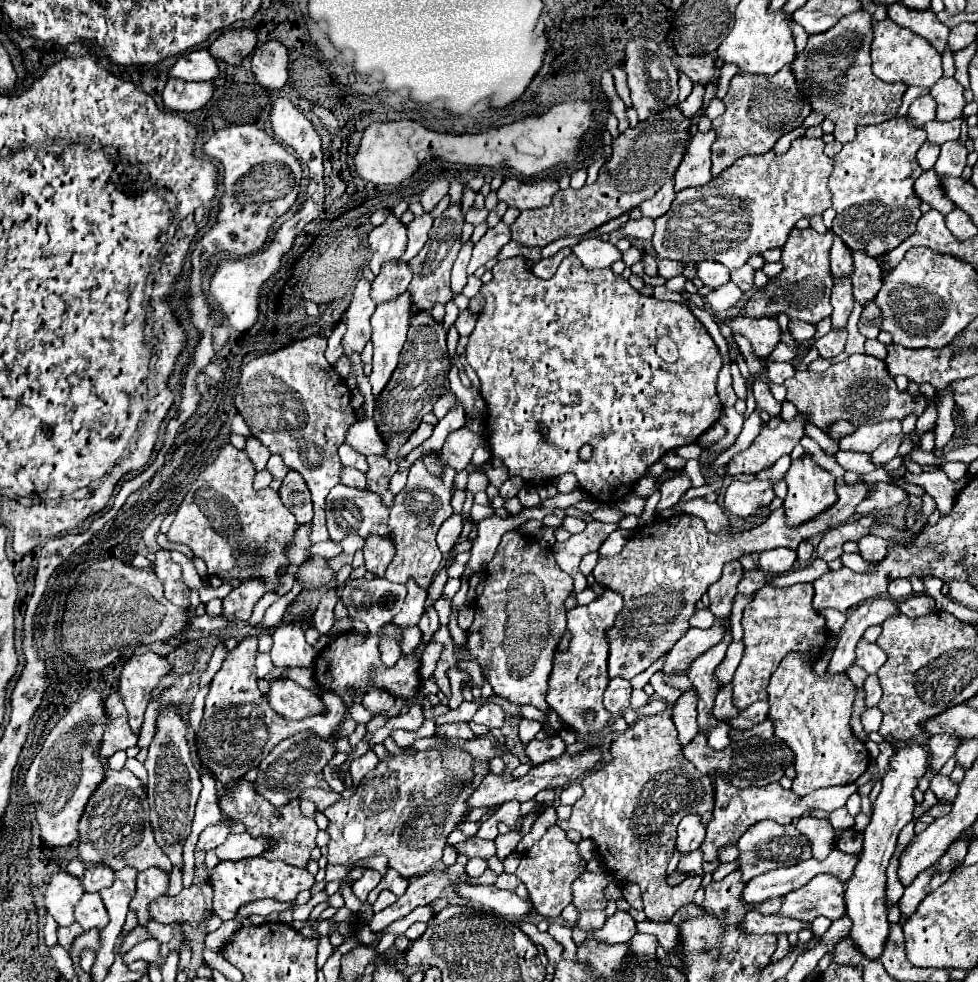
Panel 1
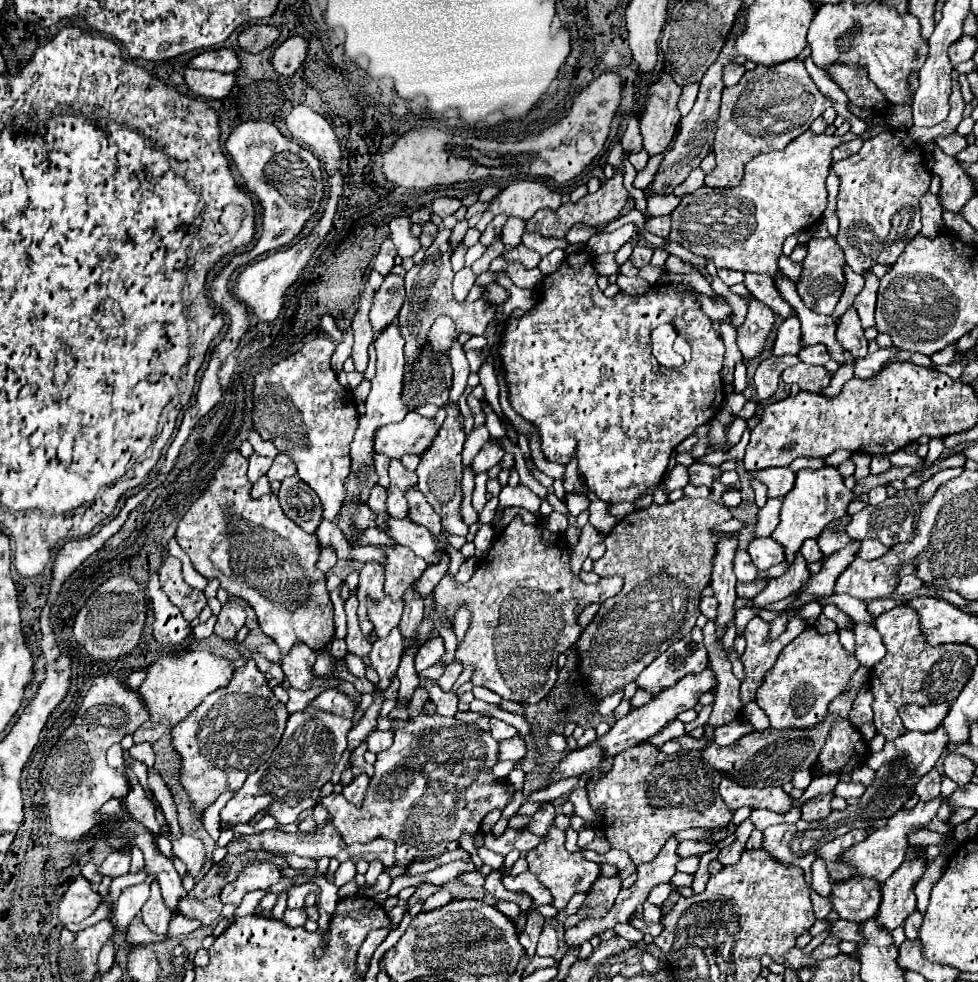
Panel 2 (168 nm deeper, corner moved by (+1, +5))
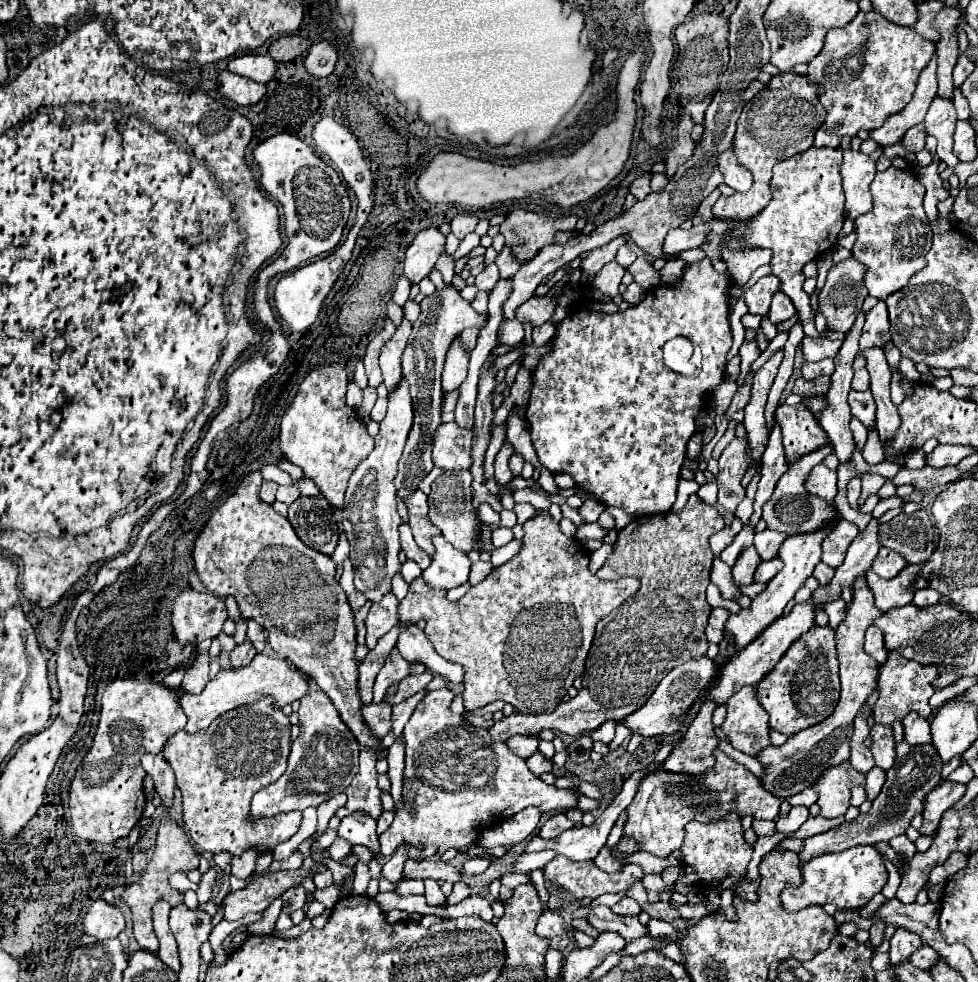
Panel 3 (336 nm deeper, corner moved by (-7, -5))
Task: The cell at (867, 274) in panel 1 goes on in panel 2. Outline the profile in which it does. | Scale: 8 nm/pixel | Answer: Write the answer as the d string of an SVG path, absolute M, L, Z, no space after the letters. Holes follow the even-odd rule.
M865 272L863 278L865 278L865 286L859 292L857 300L853 302L853 306L859 312L863 328L869 328L875 324L873 314L875 314L875 296L877 296L877 288L879 288L879 278L873 276L873 272Z

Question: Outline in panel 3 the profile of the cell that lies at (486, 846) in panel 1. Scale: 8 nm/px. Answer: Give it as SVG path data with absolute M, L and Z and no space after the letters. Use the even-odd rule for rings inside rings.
M641 770L641 772L635 772L631 778L627 778L627 780L625 780L625 784L623 784L621 794L613 800L613 804L611 804L609 808L605 808L605 810L599 814L599 818L597 818L591 826L571 828L571 830L567 830L567 832L559 834L559 836L557 836L557 838L553 838L553 840L543 840L543 838L535 836L535 838L527 844L525 852L553 850L553 852L557 852L557 854L567 856L569 860L593 860L593 858L597 856L597 852L605 846L605 840L607 840L607 836L609 836L609 832L611 832L611 828L613 828L613 824L615 824L617 816L621 814L621 810L625 810L625 806L629 806L629 802L631 802L631 800L633 800L633 796L637 794L637 788L639 788L639 784L641 784L641 780L643 780L643 778L645 778L645 772L643 772L643 770Z

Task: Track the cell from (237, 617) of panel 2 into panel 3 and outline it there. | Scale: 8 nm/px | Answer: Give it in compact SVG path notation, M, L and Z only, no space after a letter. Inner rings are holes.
M247 640L245 644L239 644L233 652L231 652L231 664L233 668L245 668L253 658L255 658L255 648L251 646L251 642Z

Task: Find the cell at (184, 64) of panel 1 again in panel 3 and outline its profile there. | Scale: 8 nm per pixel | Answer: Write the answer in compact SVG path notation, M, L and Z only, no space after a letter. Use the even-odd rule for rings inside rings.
M243 54L243 56L237 56L229 62L229 70L239 74L239 76L247 76L247 78L253 78L257 82L271 82L275 72L277 72L277 62L265 54L265 56L259 56L259 54Z

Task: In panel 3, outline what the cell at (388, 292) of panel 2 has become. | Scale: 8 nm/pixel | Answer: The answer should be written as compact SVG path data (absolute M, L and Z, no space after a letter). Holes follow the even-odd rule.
M403 318L401 326L397 328L395 336L383 346L379 356L379 366L383 372L383 384L387 386L389 394L399 386L401 382L401 354L407 346L407 340L411 336L411 324Z

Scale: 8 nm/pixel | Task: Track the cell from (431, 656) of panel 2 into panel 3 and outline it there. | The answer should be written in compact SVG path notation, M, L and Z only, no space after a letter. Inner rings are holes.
M429 672L411 674L411 676L403 678L403 680L397 684L397 692L395 692L393 696L385 696L383 702L387 702L387 704L399 704L399 702L407 700L409 696L417 694L419 690L423 690L423 688L431 682L431 678L433 678L433 674L429 674Z

